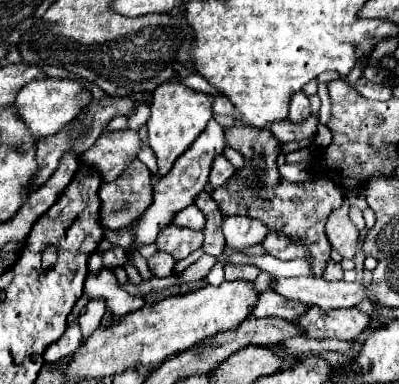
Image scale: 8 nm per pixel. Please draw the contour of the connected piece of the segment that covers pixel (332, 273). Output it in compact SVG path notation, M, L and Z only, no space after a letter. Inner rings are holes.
M333 259L327 261L327 267L323 271L323 279L325 281L337 281L337 279L343 279L343 269L339 263L335 263Z

